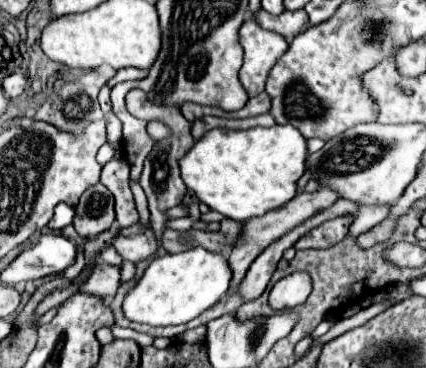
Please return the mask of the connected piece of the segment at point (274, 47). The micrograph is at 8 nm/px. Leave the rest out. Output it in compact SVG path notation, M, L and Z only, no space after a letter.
M246 20L240 28L240 44L244 48L240 84L254 98L264 92L266 78L276 60L288 50L288 42L280 34L260 28L254 20Z

